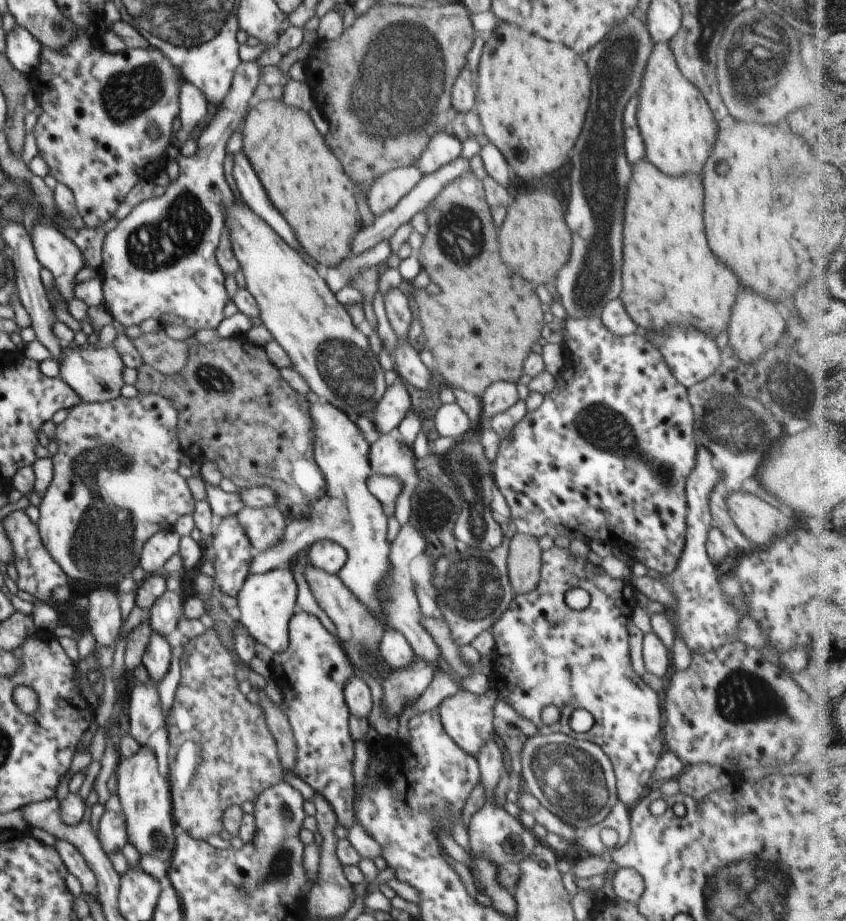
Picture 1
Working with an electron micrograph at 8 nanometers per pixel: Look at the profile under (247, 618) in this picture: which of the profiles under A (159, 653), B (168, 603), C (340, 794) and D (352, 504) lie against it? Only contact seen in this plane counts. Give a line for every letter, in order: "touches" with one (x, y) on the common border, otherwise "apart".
A: apart
B: apart
C: touches (287, 634)
D: touches (268, 571)

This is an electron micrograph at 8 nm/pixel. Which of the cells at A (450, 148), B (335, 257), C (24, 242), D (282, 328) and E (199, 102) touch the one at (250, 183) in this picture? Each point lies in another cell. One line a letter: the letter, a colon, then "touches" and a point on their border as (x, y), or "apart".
A: apart
B: touches (273, 204)
C: apart
D: touches (275, 232)
E: apart

